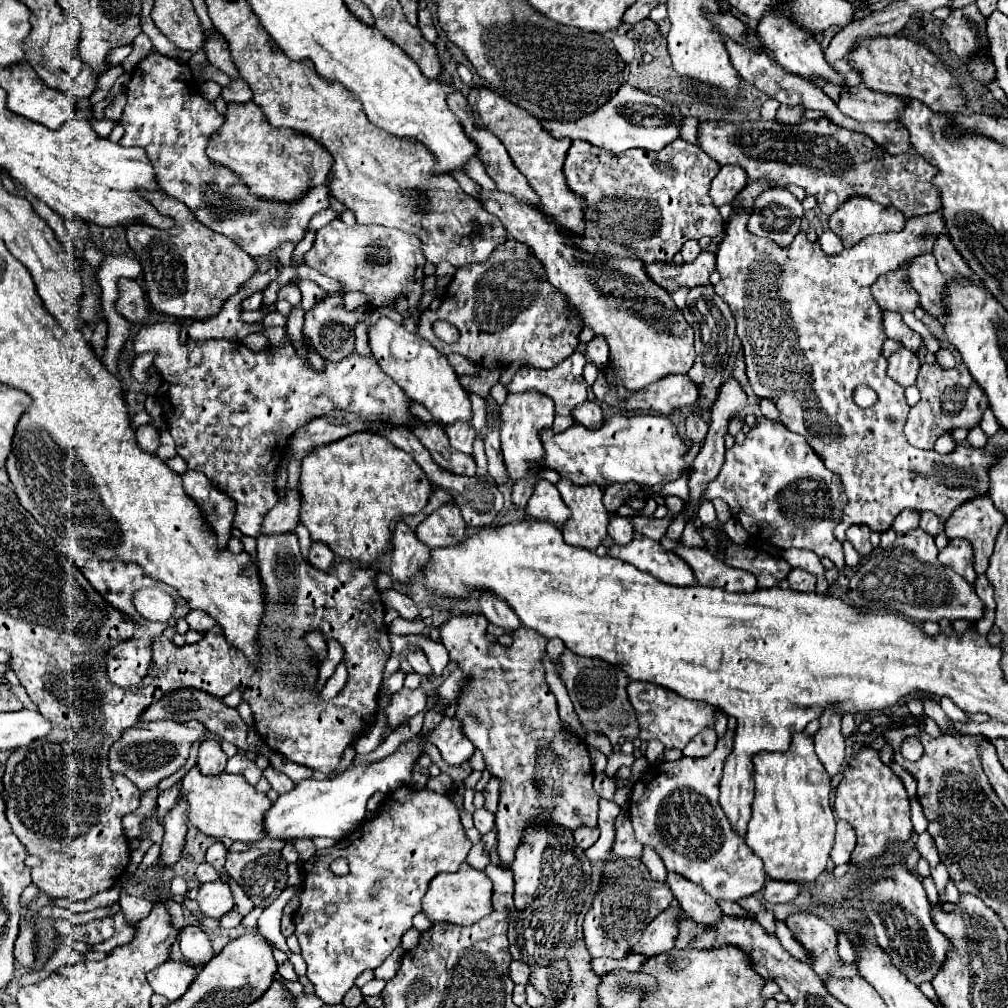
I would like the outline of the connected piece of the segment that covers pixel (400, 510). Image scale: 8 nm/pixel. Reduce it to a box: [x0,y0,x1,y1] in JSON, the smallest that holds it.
[299,433,431,565]

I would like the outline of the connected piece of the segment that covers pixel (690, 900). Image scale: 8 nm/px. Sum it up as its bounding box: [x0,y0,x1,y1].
[667,873,721,925]

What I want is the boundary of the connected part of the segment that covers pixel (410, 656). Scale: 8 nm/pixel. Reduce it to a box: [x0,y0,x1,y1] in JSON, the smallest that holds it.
[407,649,433,675]

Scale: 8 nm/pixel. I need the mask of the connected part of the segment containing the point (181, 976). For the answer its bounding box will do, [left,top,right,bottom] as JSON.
[147,959,197,1001]

